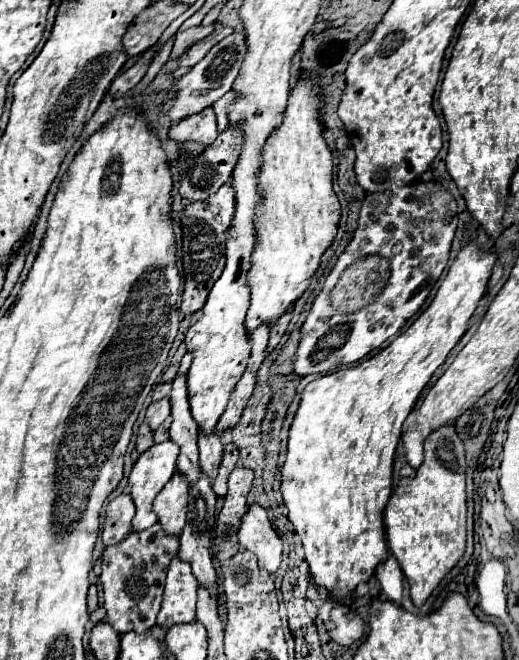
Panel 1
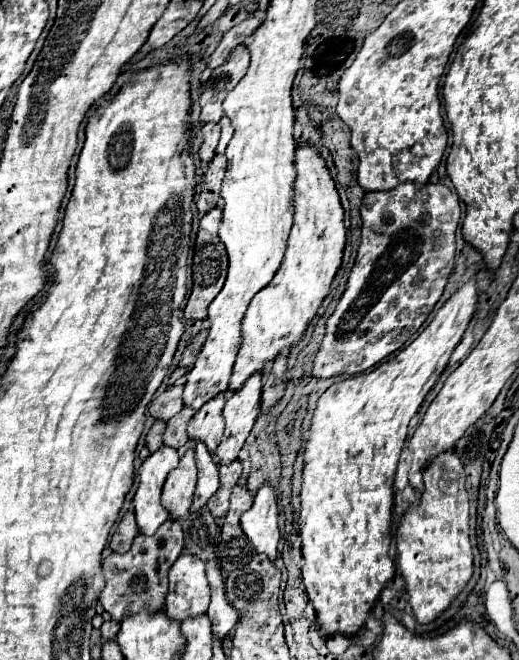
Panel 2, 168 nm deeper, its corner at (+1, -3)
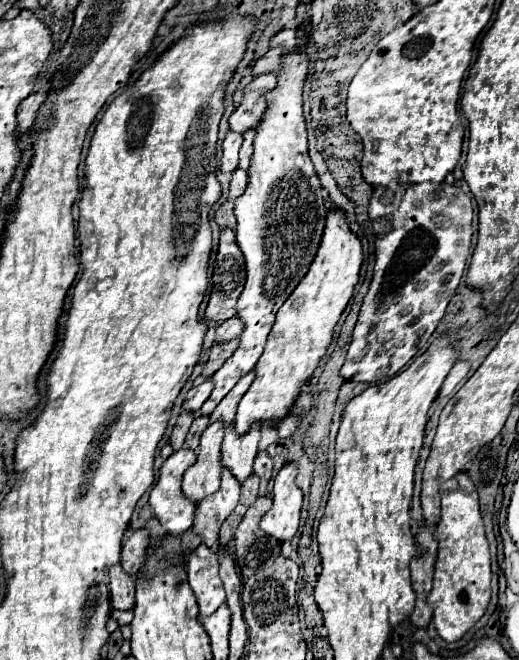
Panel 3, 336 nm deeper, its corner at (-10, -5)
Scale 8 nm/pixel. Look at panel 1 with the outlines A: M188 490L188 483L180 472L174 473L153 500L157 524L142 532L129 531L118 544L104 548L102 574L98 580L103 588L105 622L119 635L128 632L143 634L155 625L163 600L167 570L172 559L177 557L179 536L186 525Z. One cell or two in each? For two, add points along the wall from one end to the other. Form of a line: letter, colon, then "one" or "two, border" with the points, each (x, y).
A: two, border (158, 524), (164, 533), (178, 537)

